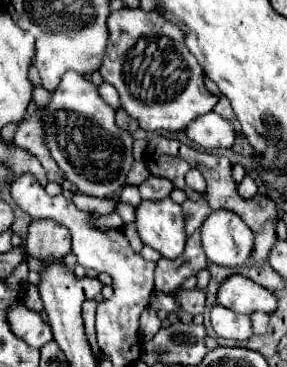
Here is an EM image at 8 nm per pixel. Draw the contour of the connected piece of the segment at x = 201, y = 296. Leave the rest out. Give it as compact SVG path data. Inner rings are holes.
M192 289L192 291L176 291L174 297L178 299L180 307L192 315L198 315L204 311L206 303L206 293L202 289Z

